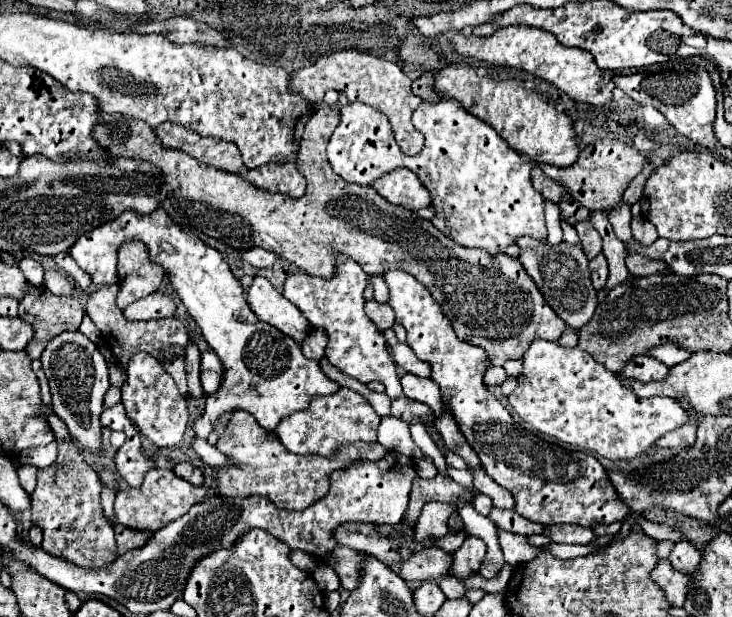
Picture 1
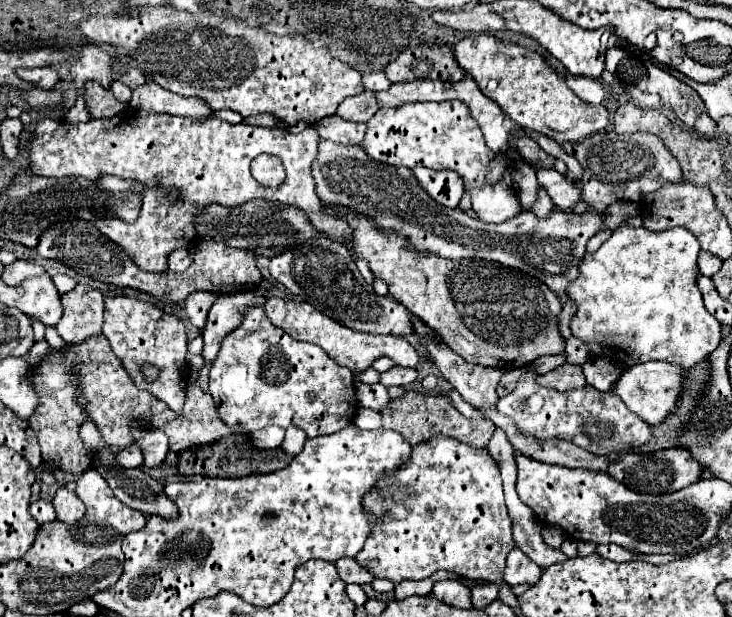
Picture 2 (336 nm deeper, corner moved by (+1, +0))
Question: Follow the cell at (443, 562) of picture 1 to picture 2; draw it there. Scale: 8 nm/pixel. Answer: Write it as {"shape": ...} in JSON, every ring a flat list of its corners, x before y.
{"shape":[[349,557,339,559,339,561,335,563,335,567,337,567,337,571,339,571,339,577,341,577,345,583,365,585,365,583,371,583,371,581,375,579,369,571,365,571,365,567,361,567,355,559,349,559]]}

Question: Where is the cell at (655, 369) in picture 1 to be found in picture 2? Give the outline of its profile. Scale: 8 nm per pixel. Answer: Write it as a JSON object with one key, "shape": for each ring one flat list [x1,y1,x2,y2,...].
{"shape":[[591,357,583,365,583,373,591,387,599,391,613,391,619,381,619,375,623,375,623,367,611,363,609,357]]}

